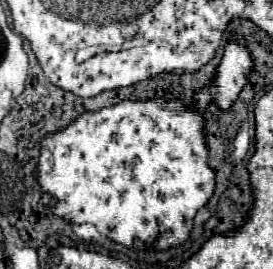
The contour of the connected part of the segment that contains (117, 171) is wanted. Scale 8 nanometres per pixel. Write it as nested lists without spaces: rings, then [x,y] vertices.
[[[229,39],[211,85],[193,93],[193,107],[189,107],[185,99],[165,91],[163,97],[155,99],[125,99],[99,111],[83,111],[67,127],[47,133],[41,139],[37,181],[41,193],[49,195],[55,203],[51,213],[69,223],[91,223],[99,233],[125,247],[135,245],[147,251],[167,251],[185,243],[193,229],[195,213],[207,205],[215,191],[215,171],[207,165],[207,119],[201,117],[199,111],[207,109],[209,105],[217,105],[221,111],[229,111],[247,85],[247,75],[253,71],[253,67],[255,63],[251,51],[235,39]]]

